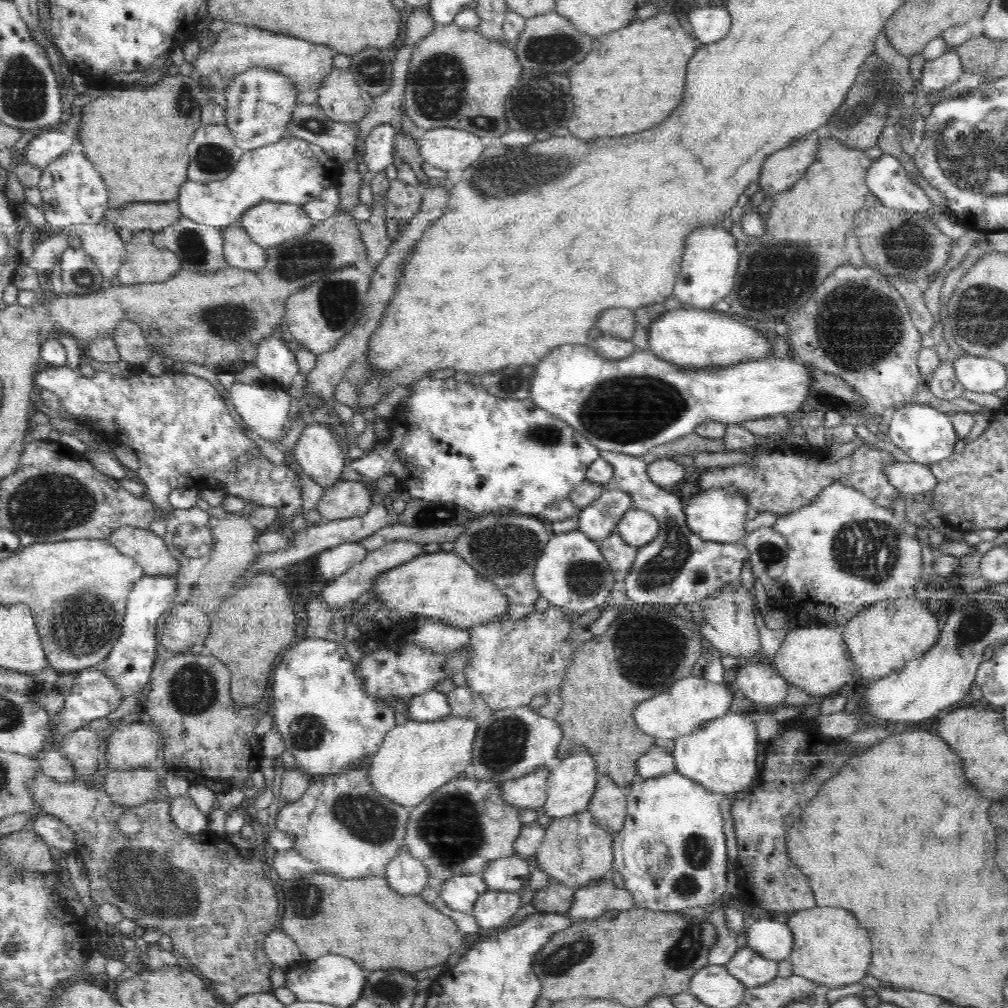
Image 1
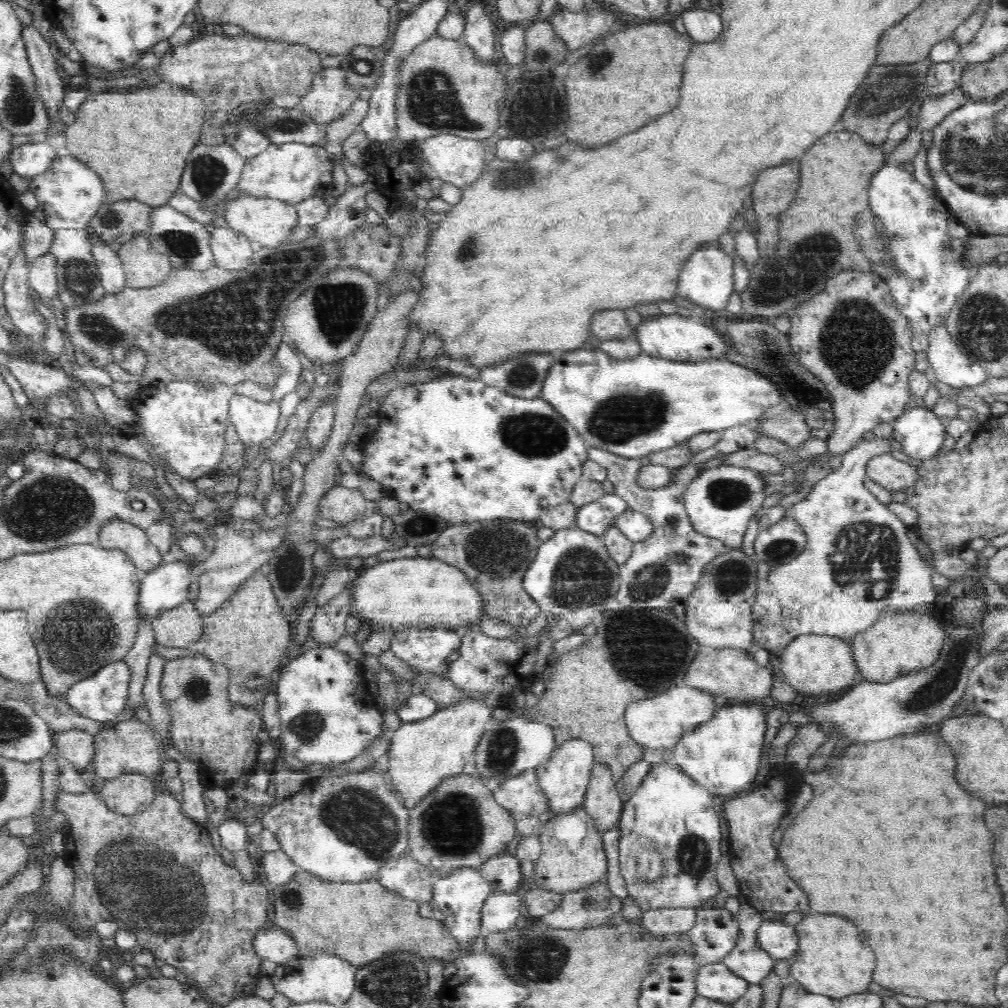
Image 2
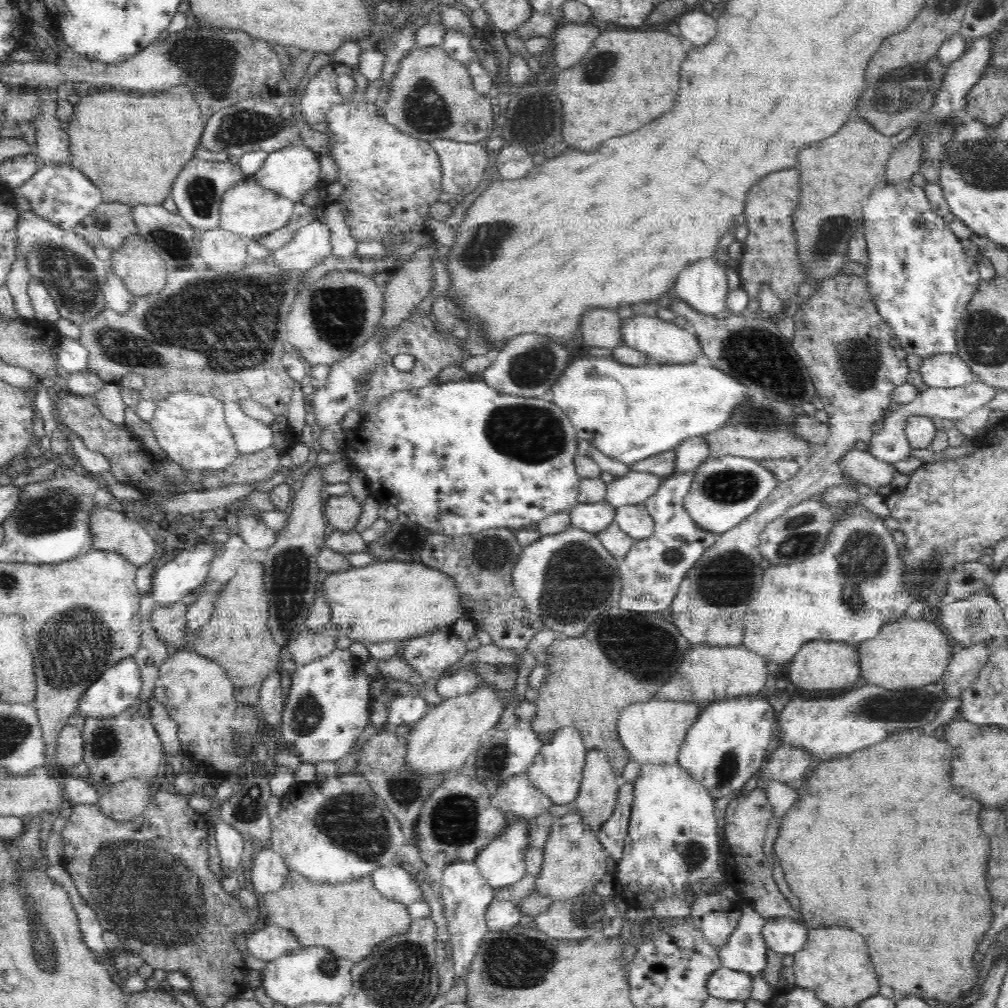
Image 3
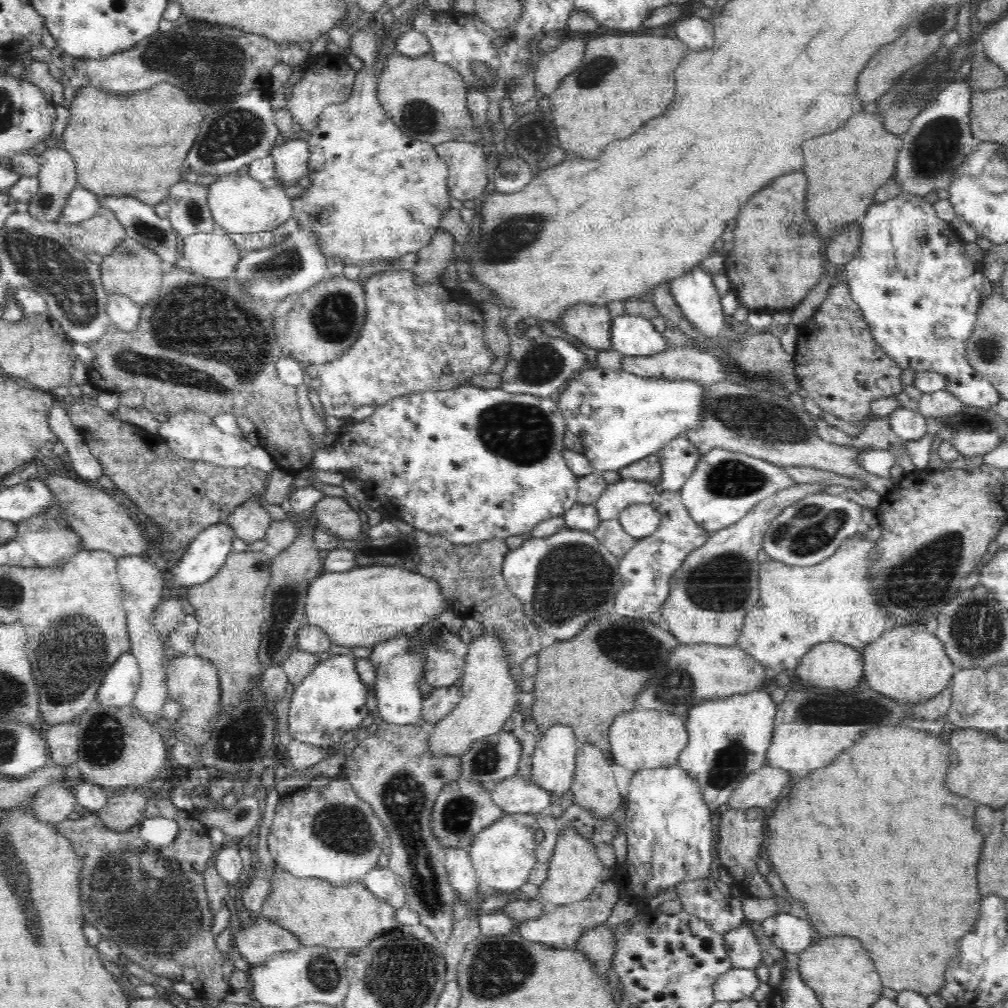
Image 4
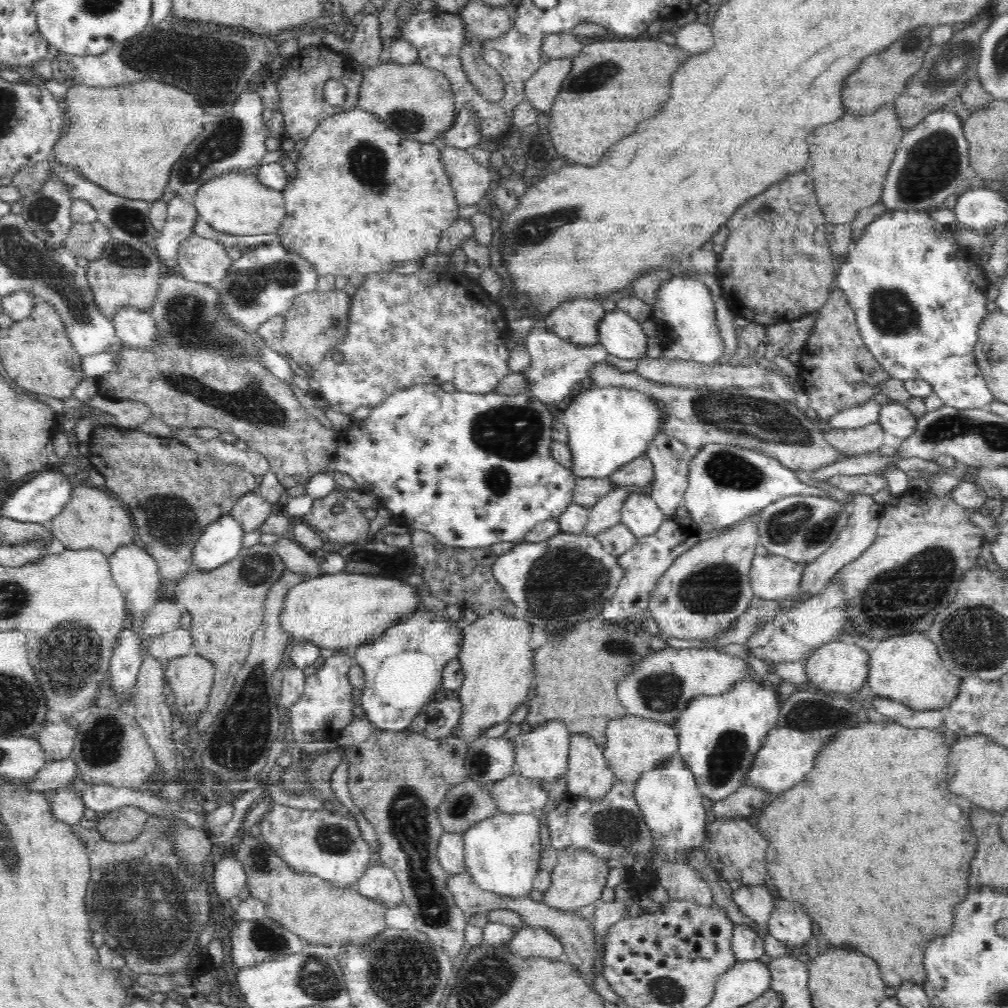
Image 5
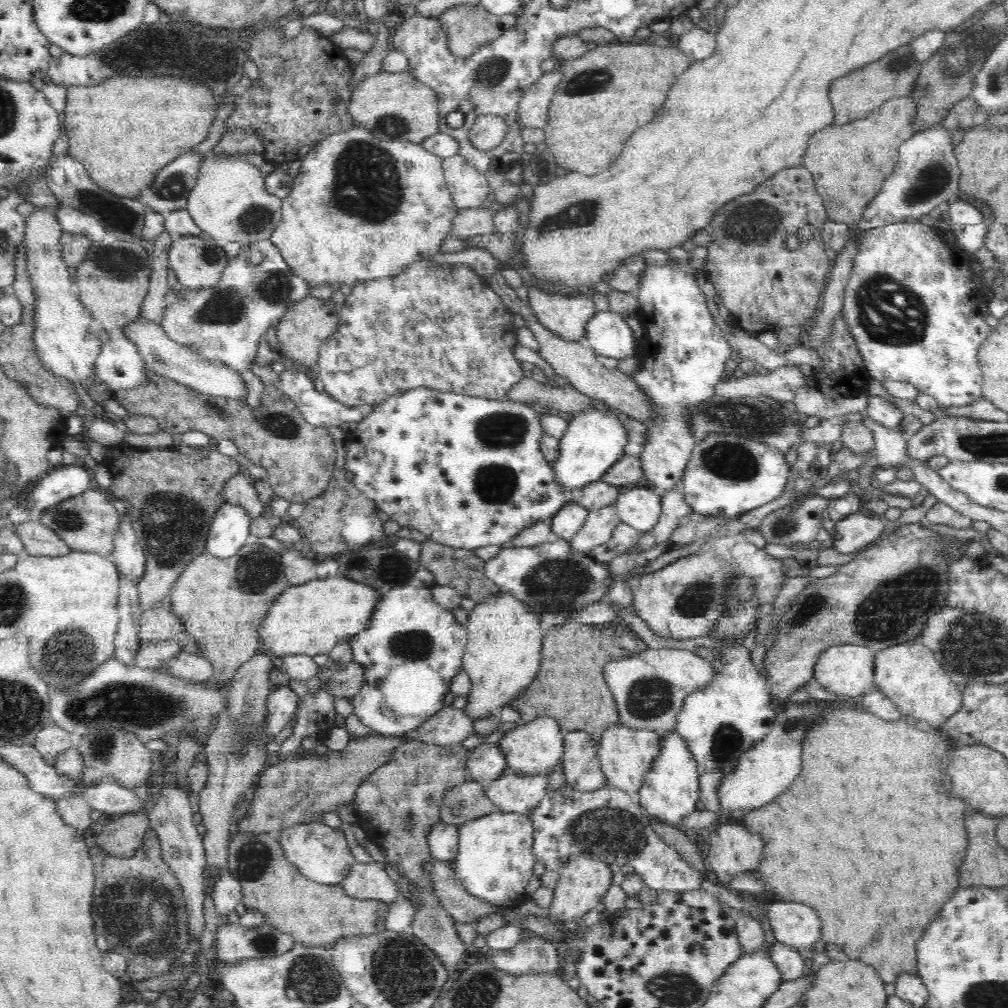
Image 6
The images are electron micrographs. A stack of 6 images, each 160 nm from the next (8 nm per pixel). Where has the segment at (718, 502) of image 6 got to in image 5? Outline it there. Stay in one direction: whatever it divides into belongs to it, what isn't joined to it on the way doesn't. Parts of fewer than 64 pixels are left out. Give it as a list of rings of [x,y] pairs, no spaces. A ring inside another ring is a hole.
[[[708,444],[694,452],[689,464],[688,482],[683,504],[702,535],[758,514],[759,510],[785,496],[804,494],[829,497],[824,490],[802,483],[792,469],[771,456],[732,444]]]

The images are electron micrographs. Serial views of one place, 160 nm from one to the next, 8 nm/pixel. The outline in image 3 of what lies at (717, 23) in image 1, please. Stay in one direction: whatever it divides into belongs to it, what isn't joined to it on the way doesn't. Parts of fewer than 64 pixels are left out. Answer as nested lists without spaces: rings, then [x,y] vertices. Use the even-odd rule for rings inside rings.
[[[694,10],[694,12],[684,12],[682,18],[678,18],[678,28],[682,34],[694,46],[708,44],[712,36],[716,36],[716,20],[706,14],[706,10]]]

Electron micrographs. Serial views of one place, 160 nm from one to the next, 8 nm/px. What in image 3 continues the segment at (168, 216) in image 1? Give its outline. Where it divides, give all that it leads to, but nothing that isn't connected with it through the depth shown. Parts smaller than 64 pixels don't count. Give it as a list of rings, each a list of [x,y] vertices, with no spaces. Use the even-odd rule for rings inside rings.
[[[115,201],[104,202],[90,215],[85,216],[71,231],[82,236],[94,248],[102,245],[114,251],[121,248],[127,240],[138,235],[138,228],[134,224],[130,212],[132,212],[130,205],[116,203]]]

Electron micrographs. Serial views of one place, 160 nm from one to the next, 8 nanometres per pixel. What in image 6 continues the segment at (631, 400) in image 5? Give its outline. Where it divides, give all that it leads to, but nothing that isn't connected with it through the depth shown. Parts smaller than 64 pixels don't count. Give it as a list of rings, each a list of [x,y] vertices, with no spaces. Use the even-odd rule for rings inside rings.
[[[592,406],[584,412],[578,412],[568,422],[564,436],[560,437],[560,453],[551,465],[555,482],[568,493],[601,480],[602,475],[624,455],[624,448],[628,446],[627,430],[620,422],[620,412],[607,406],[603,409],[606,411]]]

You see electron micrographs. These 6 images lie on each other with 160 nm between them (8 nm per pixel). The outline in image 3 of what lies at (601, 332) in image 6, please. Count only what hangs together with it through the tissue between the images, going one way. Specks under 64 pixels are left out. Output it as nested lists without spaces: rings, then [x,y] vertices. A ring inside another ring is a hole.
[[[638,312],[633,318],[625,319],[621,326],[623,344],[645,352],[654,362],[662,364],[686,364],[692,363],[700,356],[702,344],[699,343],[694,332],[680,329],[674,321],[664,321],[654,314],[642,314]]]

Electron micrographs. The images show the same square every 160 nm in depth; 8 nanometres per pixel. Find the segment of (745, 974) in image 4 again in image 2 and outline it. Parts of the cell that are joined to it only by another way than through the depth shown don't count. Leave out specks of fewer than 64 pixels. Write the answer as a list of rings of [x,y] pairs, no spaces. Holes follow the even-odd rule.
[[[706,963],[696,974],[698,995],[732,1004],[746,994],[749,982],[733,973],[724,963]]]

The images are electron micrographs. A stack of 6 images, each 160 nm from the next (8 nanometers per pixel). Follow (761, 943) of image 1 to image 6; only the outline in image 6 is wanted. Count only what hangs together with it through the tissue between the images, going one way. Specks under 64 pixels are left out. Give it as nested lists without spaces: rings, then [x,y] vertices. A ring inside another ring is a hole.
[[[773,901],[766,906],[766,915],[775,940],[797,950],[812,948],[820,940],[818,914],[804,904]]]

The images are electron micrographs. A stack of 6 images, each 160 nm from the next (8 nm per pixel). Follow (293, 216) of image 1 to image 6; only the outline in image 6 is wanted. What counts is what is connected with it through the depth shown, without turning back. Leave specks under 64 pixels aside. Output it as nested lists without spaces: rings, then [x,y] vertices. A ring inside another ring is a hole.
[[[214,155],[206,157],[203,162],[198,180],[188,194],[186,206],[196,226],[220,244],[238,242],[245,247],[270,241],[282,220],[283,200],[267,192],[260,169],[242,159]]]

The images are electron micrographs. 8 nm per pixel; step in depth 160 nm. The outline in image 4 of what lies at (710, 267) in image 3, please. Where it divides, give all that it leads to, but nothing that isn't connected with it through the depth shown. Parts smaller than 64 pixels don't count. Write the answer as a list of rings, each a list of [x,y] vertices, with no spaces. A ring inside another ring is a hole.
[[[696,266],[671,280],[671,295],[682,315],[695,328],[699,336],[712,340],[723,335],[725,313],[721,296],[712,282],[708,270]]]

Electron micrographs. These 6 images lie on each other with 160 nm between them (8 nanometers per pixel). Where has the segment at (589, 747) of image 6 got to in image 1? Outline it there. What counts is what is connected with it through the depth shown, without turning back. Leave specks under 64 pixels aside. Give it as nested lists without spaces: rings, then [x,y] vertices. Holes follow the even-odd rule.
[[[598,773],[598,782],[586,810],[609,833],[619,831],[627,819],[628,788],[616,785],[608,775]]]

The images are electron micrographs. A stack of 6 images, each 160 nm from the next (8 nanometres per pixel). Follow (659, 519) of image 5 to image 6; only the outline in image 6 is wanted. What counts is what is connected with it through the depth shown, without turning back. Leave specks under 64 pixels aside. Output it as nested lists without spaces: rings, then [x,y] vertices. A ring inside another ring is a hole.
[[[634,487],[615,500],[618,516],[622,523],[645,533],[651,531],[659,521],[662,501],[652,488]]]

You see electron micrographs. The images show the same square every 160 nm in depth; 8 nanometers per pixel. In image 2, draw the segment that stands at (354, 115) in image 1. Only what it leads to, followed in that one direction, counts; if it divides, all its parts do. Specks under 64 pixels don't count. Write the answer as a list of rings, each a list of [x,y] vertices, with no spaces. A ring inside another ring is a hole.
[[[341,66],[337,68],[326,67],[318,72],[307,93],[301,97],[300,108],[314,122],[324,126],[324,124],[348,114],[350,107],[356,102],[357,98],[359,98],[357,90],[354,90],[346,82],[346,71]]]

